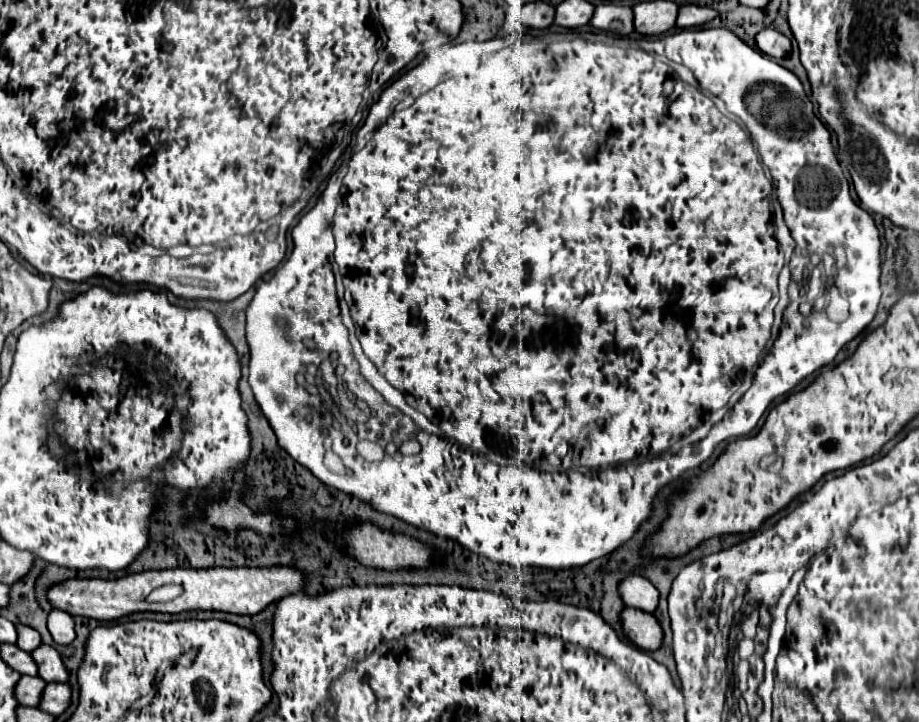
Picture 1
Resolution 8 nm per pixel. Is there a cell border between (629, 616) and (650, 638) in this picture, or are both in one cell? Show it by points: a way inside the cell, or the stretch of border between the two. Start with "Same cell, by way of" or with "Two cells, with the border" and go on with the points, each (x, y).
Same cell, by way of (644, 626)

